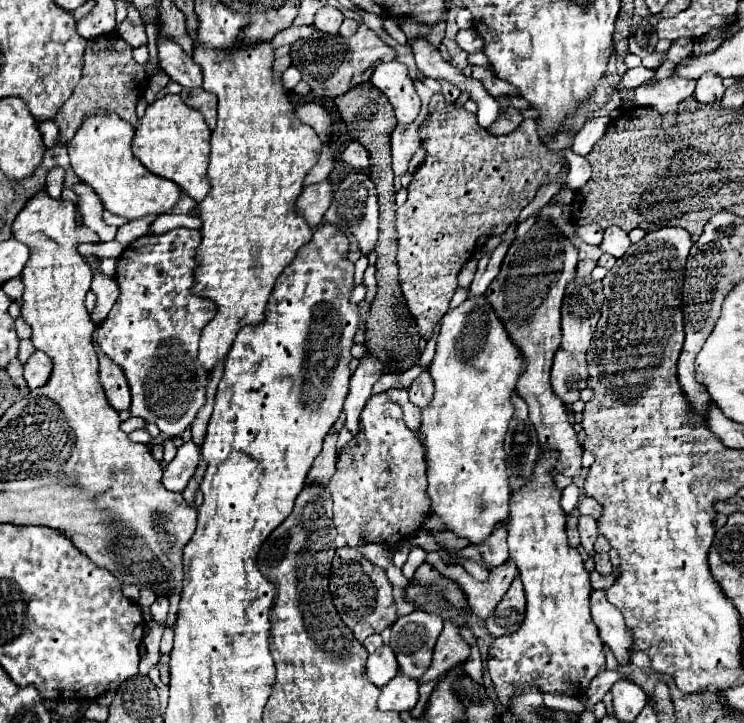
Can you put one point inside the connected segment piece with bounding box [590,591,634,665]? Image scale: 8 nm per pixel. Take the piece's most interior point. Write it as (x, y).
(610, 622)

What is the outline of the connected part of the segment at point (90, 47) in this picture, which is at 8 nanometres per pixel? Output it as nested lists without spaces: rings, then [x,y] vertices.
[[[118,31],[90,39],[86,45],[82,79],[76,85],[72,97],[64,103],[64,107],[56,115],[56,125],[60,129],[60,143],[68,143],[74,137],[74,133],[78,131],[78,127],[82,125],[84,117],[92,115],[92,113],[114,111],[124,121],[128,121],[132,127],[136,127],[138,125],[136,103],[138,103],[138,99],[144,97],[146,87],[148,87],[146,67],[138,65],[132,59],[132,47],[118,35]]]

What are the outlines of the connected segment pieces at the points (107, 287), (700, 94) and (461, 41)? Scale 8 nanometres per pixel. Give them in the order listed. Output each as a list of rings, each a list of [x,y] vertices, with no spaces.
[[[96,273],[96,277],[92,279],[92,293],[98,297],[98,303],[96,303],[94,311],[90,313],[90,317],[94,323],[100,323],[110,313],[116,297],[118,297],[116,281],[112,277],[104,277],[104,275]]]
[[[704,73],[700,79],[698,79],[698,85],[696,85],[696,91],[694,91],[694,97],[700,101],[700,103],[714,103],[714,101],[720,101],[724,97],[724,85],[722,85],[722,79],[716,75],[716,73]]]
[[[474,29],[460,31],[460,33],[456,35],[456,41],[458,41],[458,45],[460,45],[466,53],[478,53],[478,51],[484,51],[484,41],[482,41],[482,37],[480,37]]]

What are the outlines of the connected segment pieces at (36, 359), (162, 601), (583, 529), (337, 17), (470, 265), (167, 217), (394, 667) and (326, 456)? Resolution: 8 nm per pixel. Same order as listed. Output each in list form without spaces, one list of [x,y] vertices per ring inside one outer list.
[[[36,351],[30,357],[30,361],[24,365],[24,379],[28,381],[28,387],[38,389],[46,385],[46,381],[50,379],[50,369],[52,369],[50,357],[42,351]]]
[[[160,597],[152,603],[150,607],[152,615],[154,615],[154,621],[160,621],[160,623],[166,623],[166,615],[168,615],[168,597]]]
[[[580,517],[580,523],[578,523],[578,533],[580,533],[580,539],[582,539],[582,547],[588,551],[590,557],[594,557],[594,541],[598,537],[598,525],[596,525],[596,519],[592,517]]]
[[[324,5],[318,13],[316,13],[316,21],[314,21],[314,27],[320,29],[322,33],[338,33],[340,25],[342,25],[342,19],[344,15],[332,7],[332,5]]]
[[[470,259],[464,267],[462,267],[462,271],[460,271],[460,277],[458,277],[458,283],[462,285],[462,287],[468,287],[470,283],[472,283],[472,279],[474,279],[474,273],[476,273],[476,259]]]
[[[161,214],[149,226],[149,232],[160,235],[170,229],[179,227],[199,230],[202,227],[202,221],[198,217],[188,214]]]
[[[382,645],[376,653],[372,653],[368,657],[368,665],[366,665],[366,675],[368,679],[376,685],[382,687],[386,685],[392,677],[396,677],[400,673],[398,669],[398,661],[394,651],[388,645]]]
[[[342,413],[338,417],[338,421],[332,425],[326,441],[324,441],[324,447],[322,447],[322,453],[316,457],[310,473],[308,473],[308,483],[318,483],[318,485],[328,485],[330,477],[334,475],[334,469],[336,469],[336,439],[338,439],[338,433],[340,429],[344,427],[344,419],[346,415]]]

